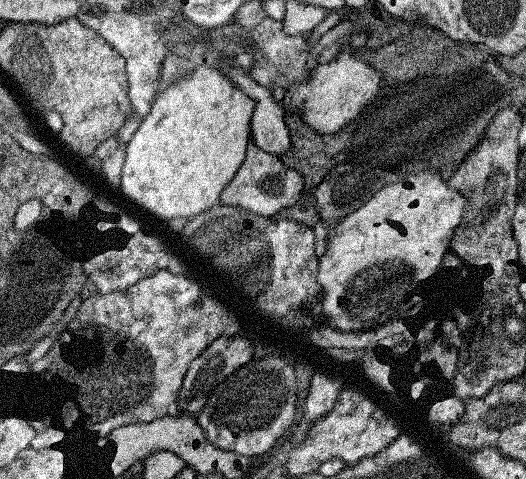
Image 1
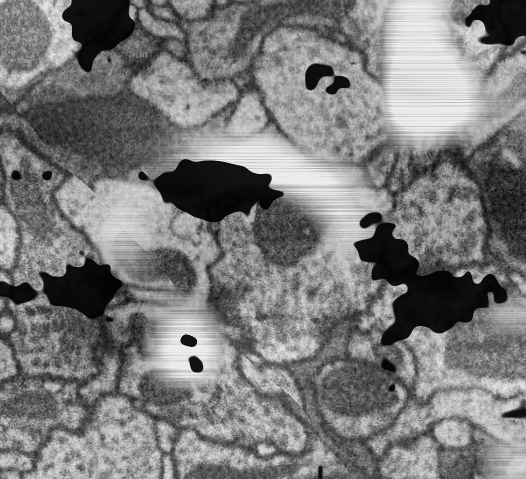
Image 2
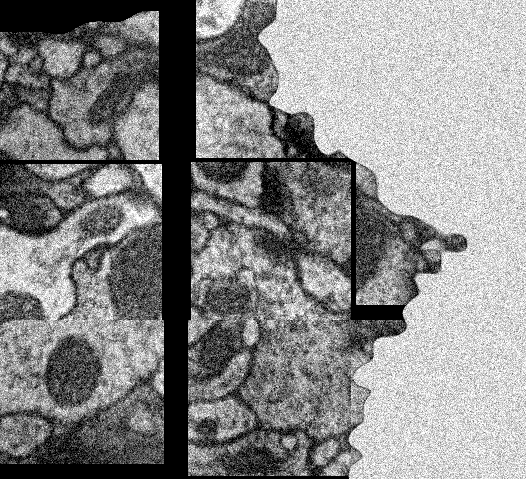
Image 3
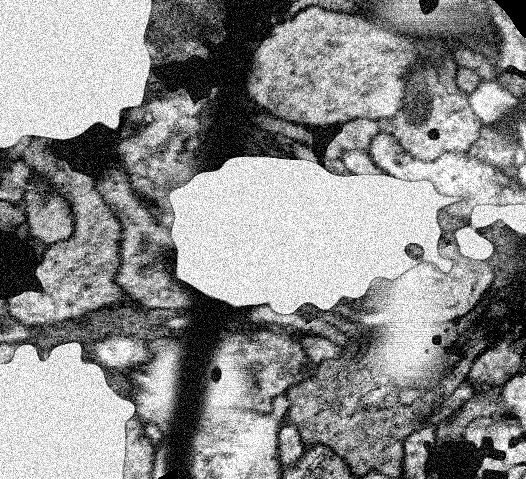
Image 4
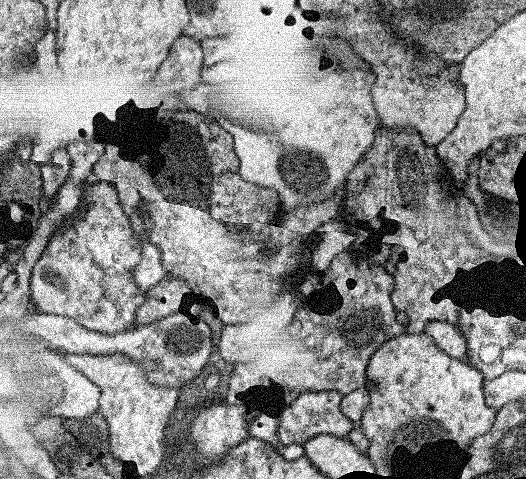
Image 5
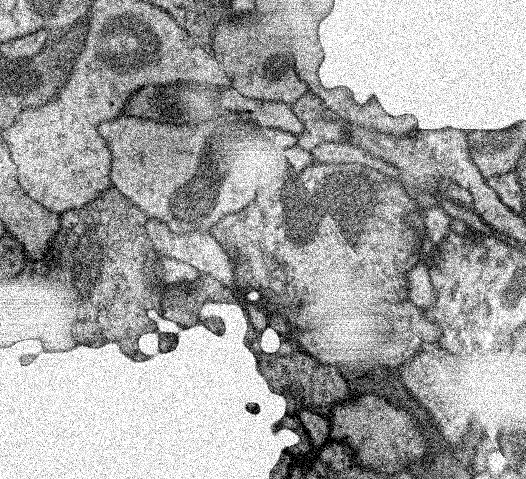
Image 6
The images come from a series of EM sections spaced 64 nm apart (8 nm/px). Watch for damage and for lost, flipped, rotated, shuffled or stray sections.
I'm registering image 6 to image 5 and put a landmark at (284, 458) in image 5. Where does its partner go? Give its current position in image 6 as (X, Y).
(309, 467)

